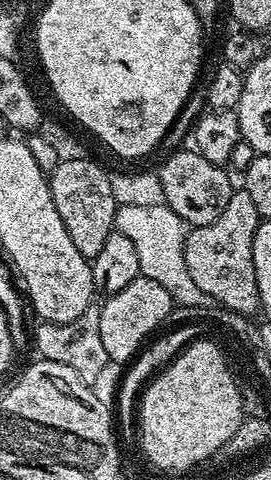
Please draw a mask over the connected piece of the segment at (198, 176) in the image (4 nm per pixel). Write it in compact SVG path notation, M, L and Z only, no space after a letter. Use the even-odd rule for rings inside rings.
M176 149L158 170L164 193L163 202L171 211L178 213L185 224L193 228L210 225L218 217L218 213L226 209L234 190L234 184L228 180L226 172L224 167L206 161L206 157L196 151Z

